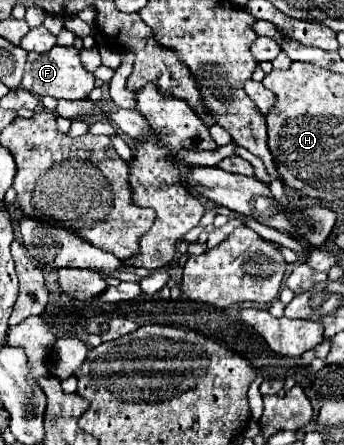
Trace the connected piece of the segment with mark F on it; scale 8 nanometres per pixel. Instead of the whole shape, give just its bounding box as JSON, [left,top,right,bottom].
[21,45,95,99]

